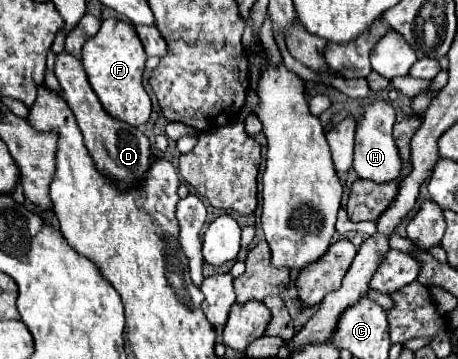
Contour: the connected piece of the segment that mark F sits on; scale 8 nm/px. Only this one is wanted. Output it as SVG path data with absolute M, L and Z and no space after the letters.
M105 19L99 33L89 39L83 47L83 67L87 71L89 83L97 93L103 109L129 125L143 125L151 115L151 99L143 89L143 69L145 69L145 51L141 41L137 39L135 27L127 21Z

